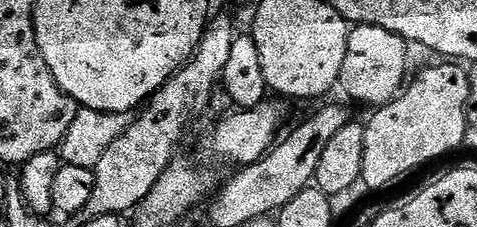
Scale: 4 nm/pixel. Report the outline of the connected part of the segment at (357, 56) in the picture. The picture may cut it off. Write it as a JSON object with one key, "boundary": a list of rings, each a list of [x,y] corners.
{"boundary":[[[358,24],[350,27],[347,54],[343,58],[339,81],[340,91],[345,91],[344,99],[354,100],[357,104],[373,104],[372,106],[390,104],[396,100],[406,83],[405,67],[409,64],[409,51],[410,45],[402,36],[391,30],[383,30],[383,26]]]}

